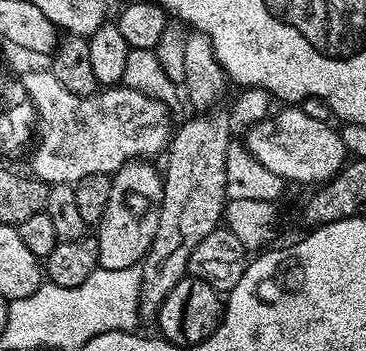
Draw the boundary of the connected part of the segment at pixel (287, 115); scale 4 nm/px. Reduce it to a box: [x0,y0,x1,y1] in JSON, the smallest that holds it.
[244,108,348,184]

